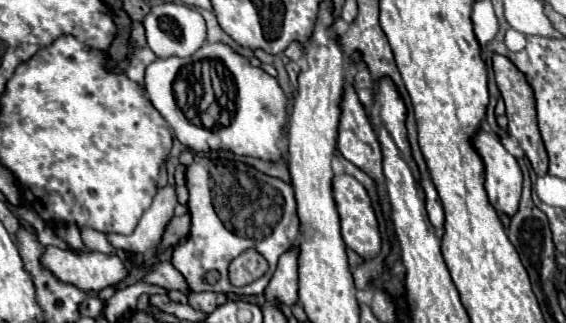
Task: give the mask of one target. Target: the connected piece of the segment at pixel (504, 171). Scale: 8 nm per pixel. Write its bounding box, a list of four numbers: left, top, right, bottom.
[473,130,523,218]

